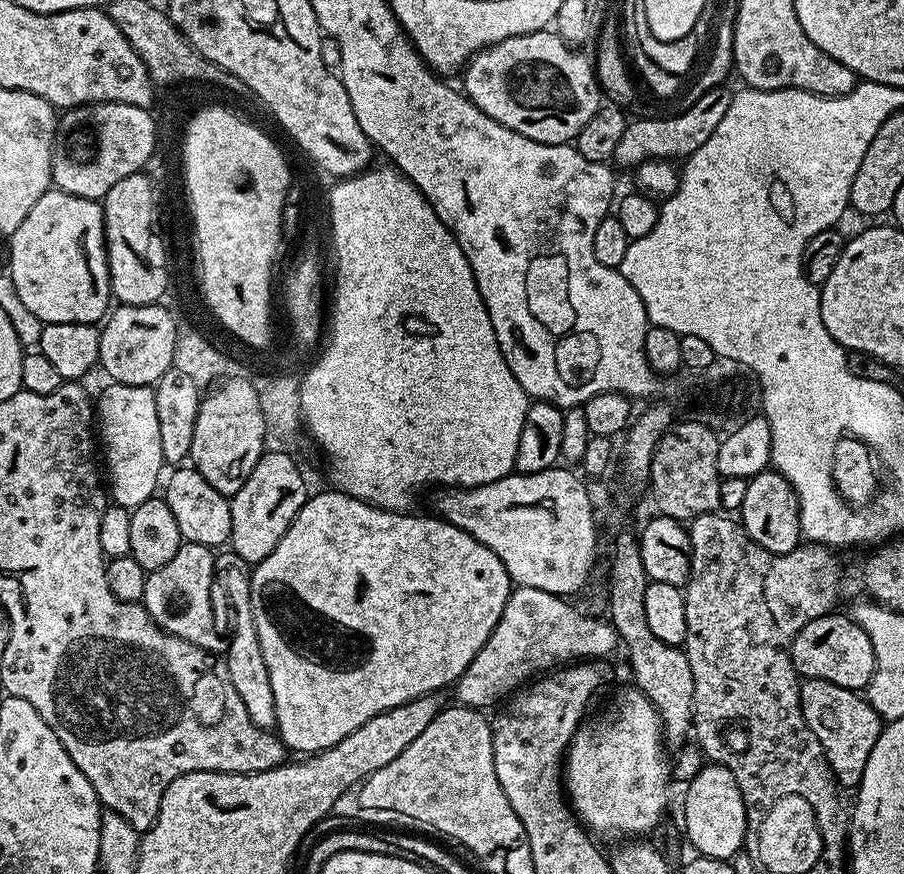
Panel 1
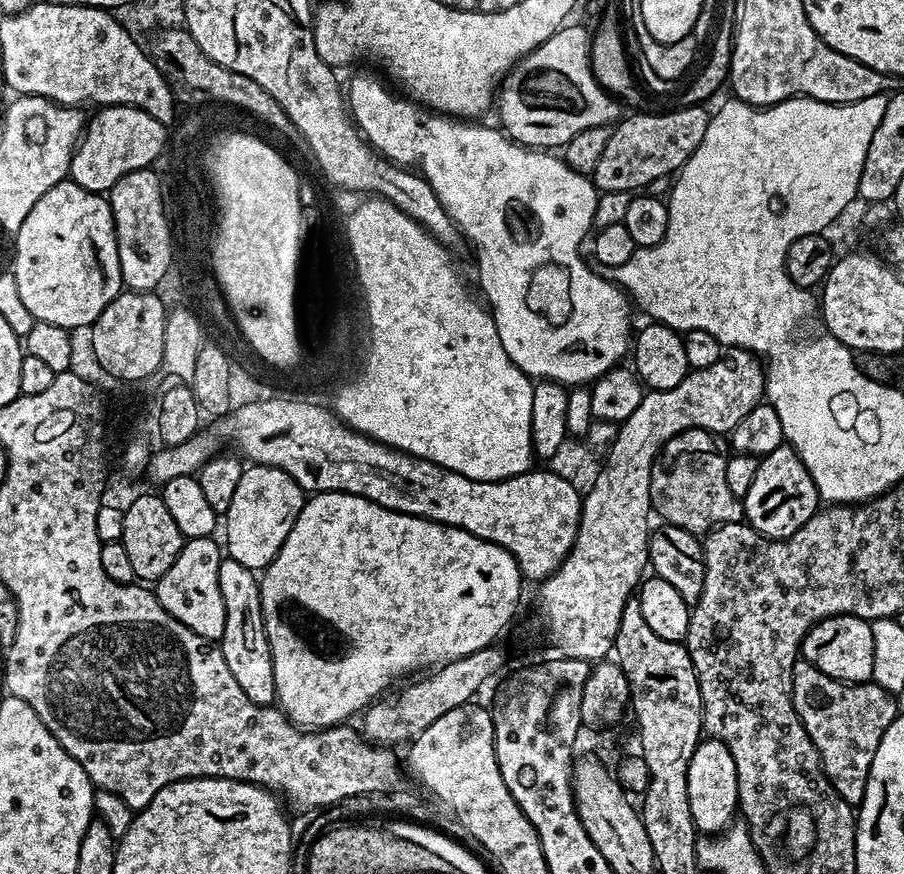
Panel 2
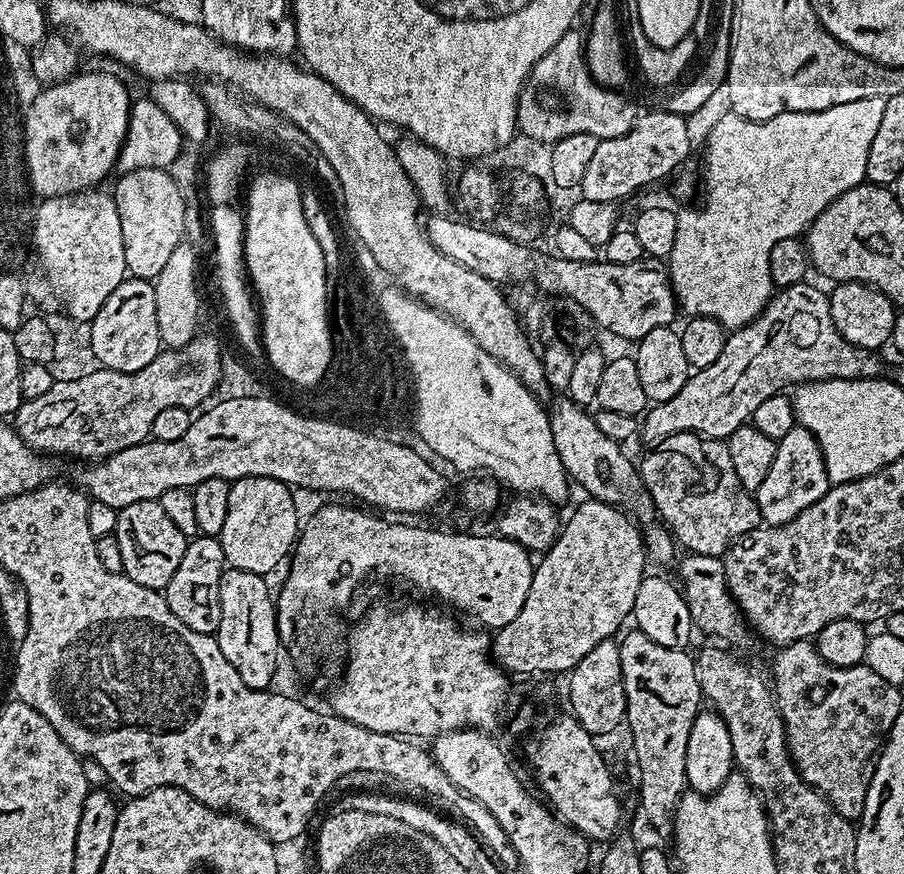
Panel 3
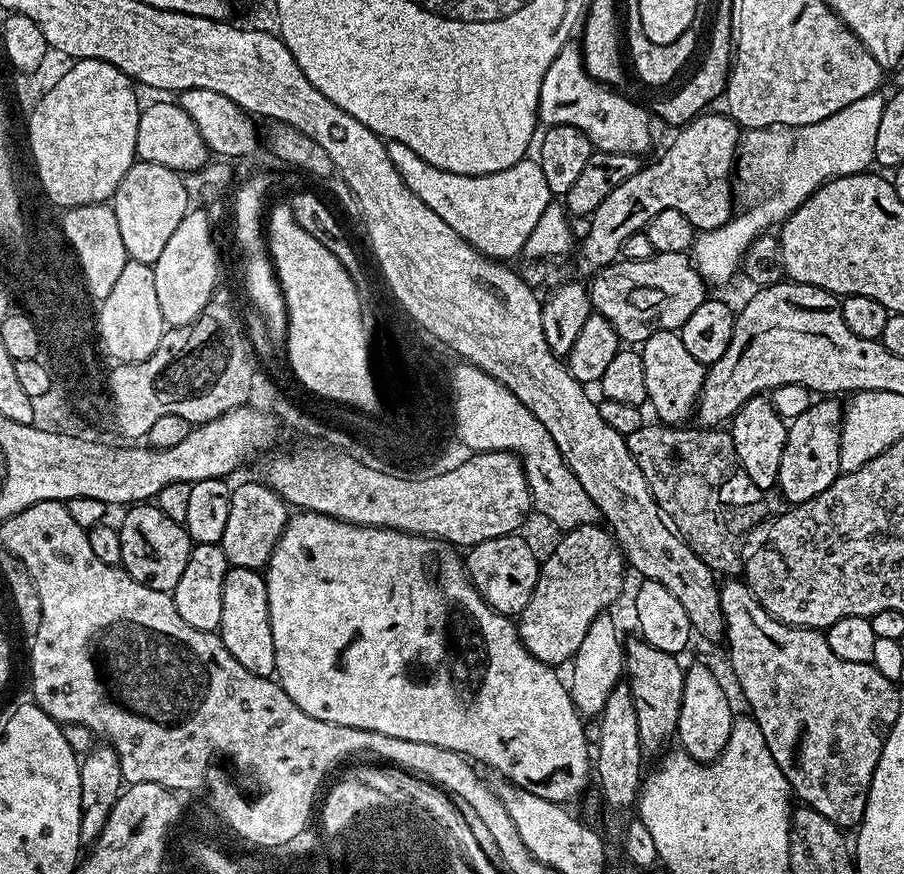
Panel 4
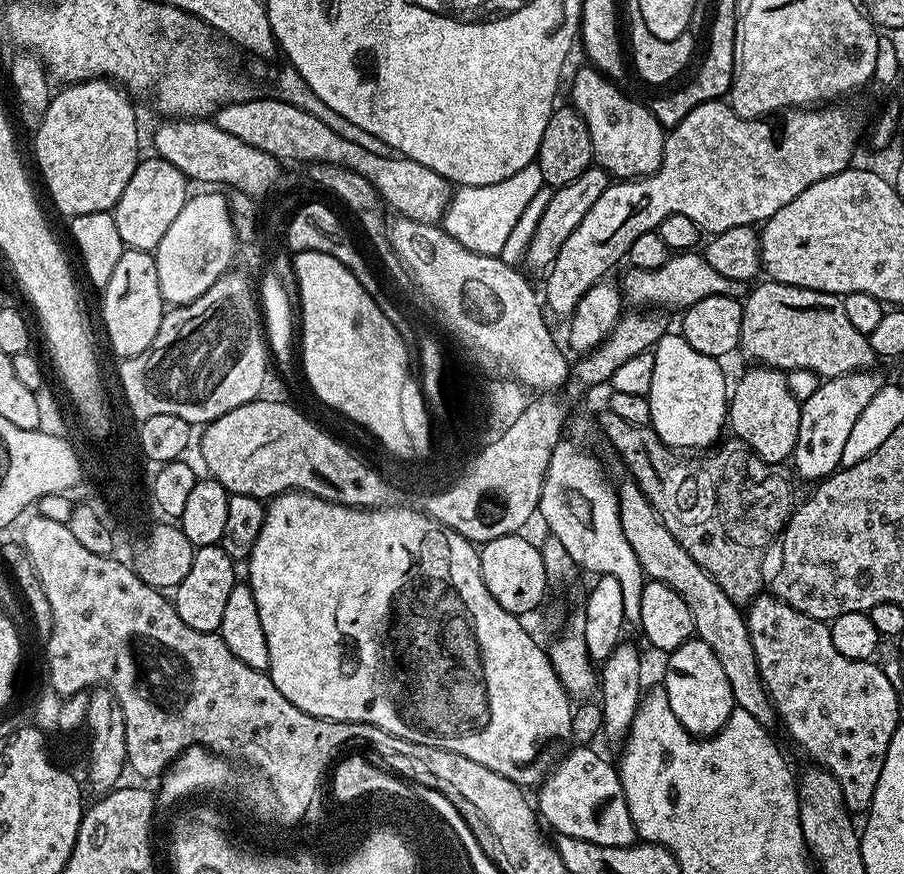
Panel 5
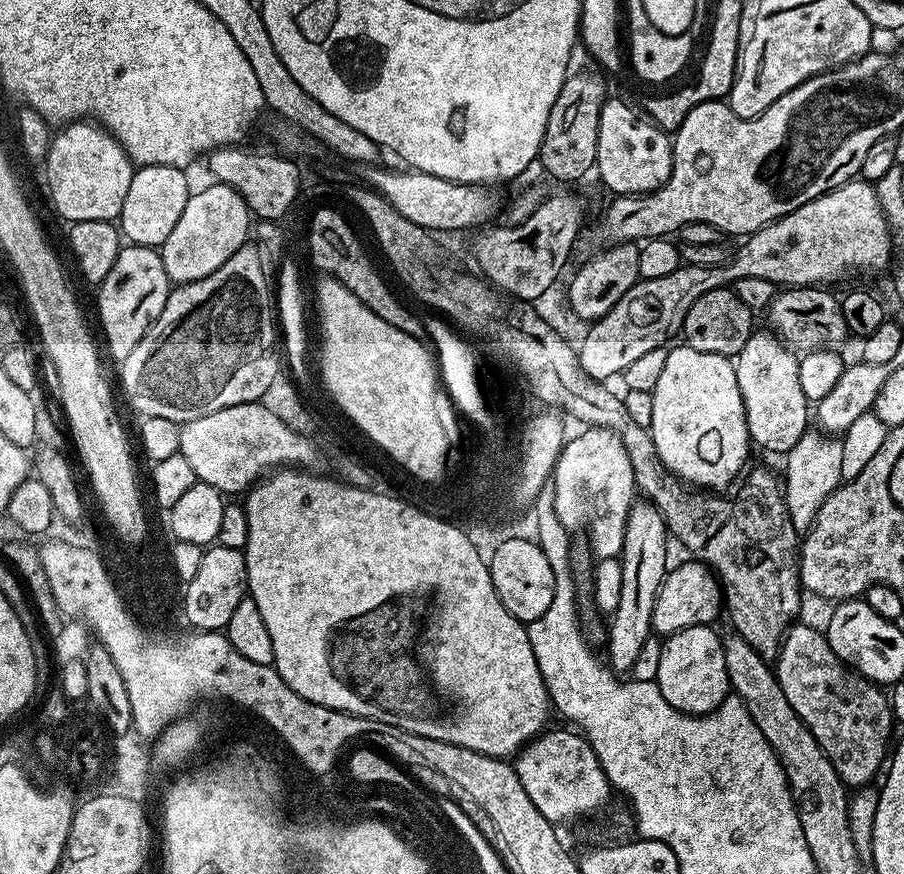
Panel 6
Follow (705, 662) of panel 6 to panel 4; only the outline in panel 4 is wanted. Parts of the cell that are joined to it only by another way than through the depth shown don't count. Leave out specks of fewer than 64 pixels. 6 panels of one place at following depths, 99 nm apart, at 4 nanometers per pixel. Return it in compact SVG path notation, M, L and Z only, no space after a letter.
M689 663L684 673L682 710L678 710L675 734L675 739L680 740L679 747L682 751L703 764L718 759L722 750L726 750L733 719L734 711L728 706L728 696L724 693L719 678L706 665Z

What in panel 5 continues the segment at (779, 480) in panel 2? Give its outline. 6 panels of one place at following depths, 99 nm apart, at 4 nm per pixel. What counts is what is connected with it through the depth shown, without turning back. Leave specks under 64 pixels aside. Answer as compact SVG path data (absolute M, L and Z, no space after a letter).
M876 370L821 379L818 390L814 390L814 394L810 394L810 398L803 400L800 405L798 438L790 457L790 464L796 467L802 479L819 482L841 467L842 449L850 439L854 422L858 422L858 414L870 406L870 398L874 398L874 394L878 394L878 390L885 384L886 380Z

